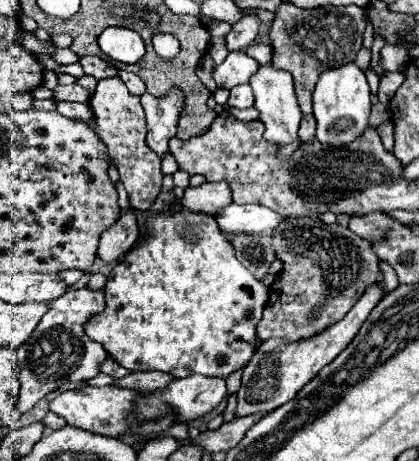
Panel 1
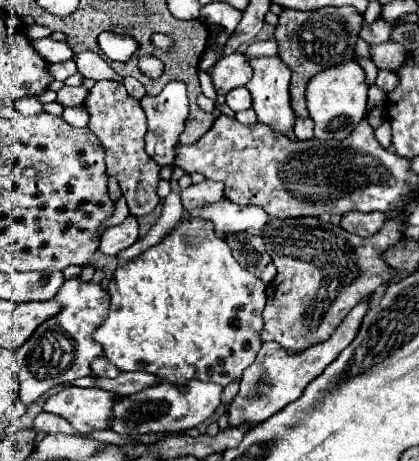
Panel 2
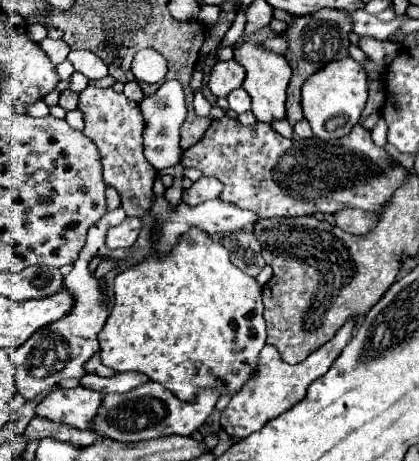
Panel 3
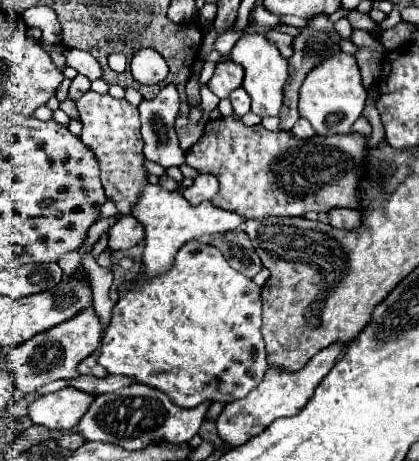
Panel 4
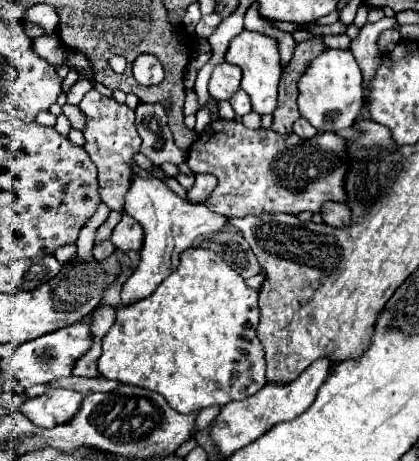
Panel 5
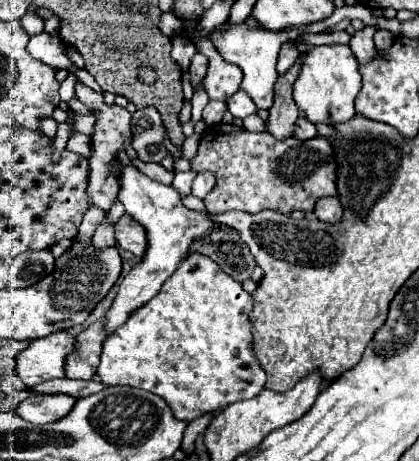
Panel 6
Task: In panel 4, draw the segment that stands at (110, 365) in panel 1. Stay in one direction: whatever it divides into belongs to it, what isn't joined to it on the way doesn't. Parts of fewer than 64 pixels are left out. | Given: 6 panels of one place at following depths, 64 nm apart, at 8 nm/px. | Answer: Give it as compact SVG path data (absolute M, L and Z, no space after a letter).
M96 350L92 356L88 356L86 360L80 362L80 372L82 372L82 374L90 374L90 376L98 376L98 378L108 376L108 370L100 368L100 364L96 362L96 360L98 360L98 354L100 354L100 352Z

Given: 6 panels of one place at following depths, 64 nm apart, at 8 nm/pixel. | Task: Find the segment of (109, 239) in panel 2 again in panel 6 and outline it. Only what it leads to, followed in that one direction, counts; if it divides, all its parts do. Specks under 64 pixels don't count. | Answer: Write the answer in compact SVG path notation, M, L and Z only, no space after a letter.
M124 214L116 222L114 232L116 232L116 242L122 250L128 250L128 252L136 254L138 258L144 254L144 250L146 250L146 230L132 216Z

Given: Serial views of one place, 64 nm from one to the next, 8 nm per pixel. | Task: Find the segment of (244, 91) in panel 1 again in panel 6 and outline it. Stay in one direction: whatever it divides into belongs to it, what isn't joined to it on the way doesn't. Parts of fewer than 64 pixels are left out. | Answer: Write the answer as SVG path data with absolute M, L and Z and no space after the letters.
M238 90L236 94L232 94L228 98L228 110L234 114L234 118L244 120L246 116L250 116L250 114L256 112L256 106L254 106L252 98L244 90Z

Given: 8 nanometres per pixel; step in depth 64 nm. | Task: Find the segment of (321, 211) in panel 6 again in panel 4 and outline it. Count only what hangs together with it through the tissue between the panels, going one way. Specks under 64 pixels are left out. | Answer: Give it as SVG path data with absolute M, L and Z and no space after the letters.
M334 208L330 214L330 224L340 230L358 230L362 224L362 212L350 208Z

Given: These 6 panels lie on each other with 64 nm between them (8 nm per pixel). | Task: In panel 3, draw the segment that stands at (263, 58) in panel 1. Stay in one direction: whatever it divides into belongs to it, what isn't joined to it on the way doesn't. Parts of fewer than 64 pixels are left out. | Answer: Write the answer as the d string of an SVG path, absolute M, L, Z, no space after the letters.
M274 36L274 38L268 38L266 42L262 42L264 48L272 50L272 52L278 52L278 54L284 54L286 52L286 40L282 36Z

